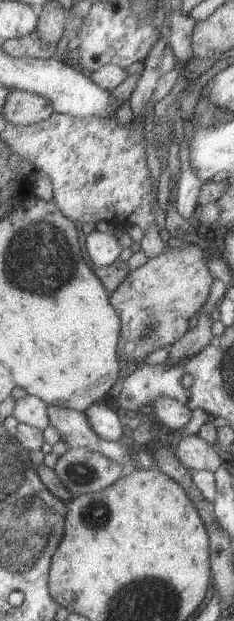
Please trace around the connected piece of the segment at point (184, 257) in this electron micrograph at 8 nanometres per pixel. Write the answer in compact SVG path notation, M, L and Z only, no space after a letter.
M188 242L182 248L170 247L158 258L131 270L109 298L112 308L120 316L120 362L142 365L158 348L178 342L190 328L190 320L198 316L204 306L214 279L208 270L208 254L199 245Z

